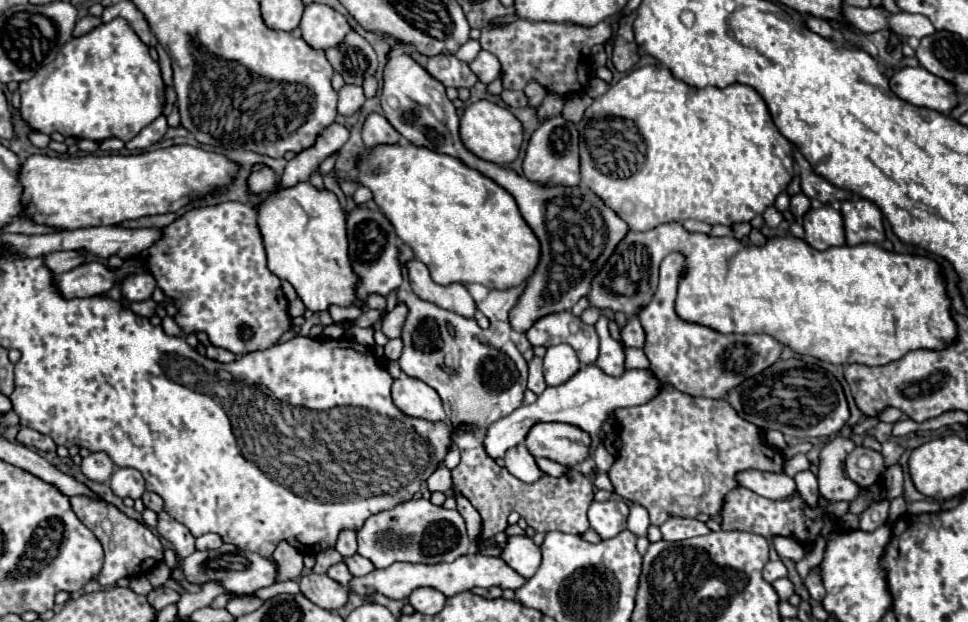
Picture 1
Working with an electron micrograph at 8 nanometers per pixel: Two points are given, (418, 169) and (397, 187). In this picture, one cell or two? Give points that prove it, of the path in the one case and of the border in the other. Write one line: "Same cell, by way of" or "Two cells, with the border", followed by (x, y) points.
Same cell, by way of (409, 182)

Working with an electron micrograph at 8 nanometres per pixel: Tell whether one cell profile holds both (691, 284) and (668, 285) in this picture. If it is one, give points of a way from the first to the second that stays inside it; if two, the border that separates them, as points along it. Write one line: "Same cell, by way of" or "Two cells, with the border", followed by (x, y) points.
Two cells, with the border (684, 257), (685, 262), (687, 263), (687, 268), (685, 268), (685, 275), (681, 276), (680, 286), (678, 287), (675, 306), (677, 313)

